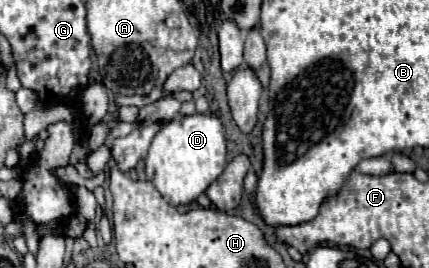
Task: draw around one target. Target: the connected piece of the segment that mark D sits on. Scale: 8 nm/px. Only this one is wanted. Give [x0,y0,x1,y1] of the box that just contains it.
[146,113,224,205]

